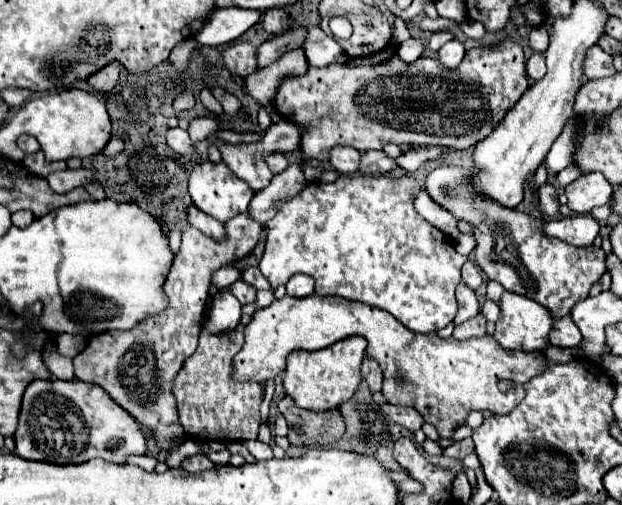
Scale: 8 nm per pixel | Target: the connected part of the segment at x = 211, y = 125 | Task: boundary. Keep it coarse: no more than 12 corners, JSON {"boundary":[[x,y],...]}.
{"boundary":[[192,118],[188,132],[194,144],[218,128],[212,118]]}

